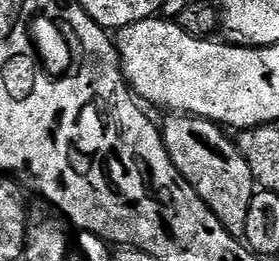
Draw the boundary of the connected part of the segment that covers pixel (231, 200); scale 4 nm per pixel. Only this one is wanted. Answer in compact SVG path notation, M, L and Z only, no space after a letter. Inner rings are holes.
M172 113L162 123L164 148L170 161L186 177L186 181L206 201L206 205L222 221L222 225L235 239L243 240L246 233L246 217L250 217L250 201L258 188L246 165L246 157L236 148L229 132L219 123L200 119L197 115ZM228 135L229 139L228 139Z

